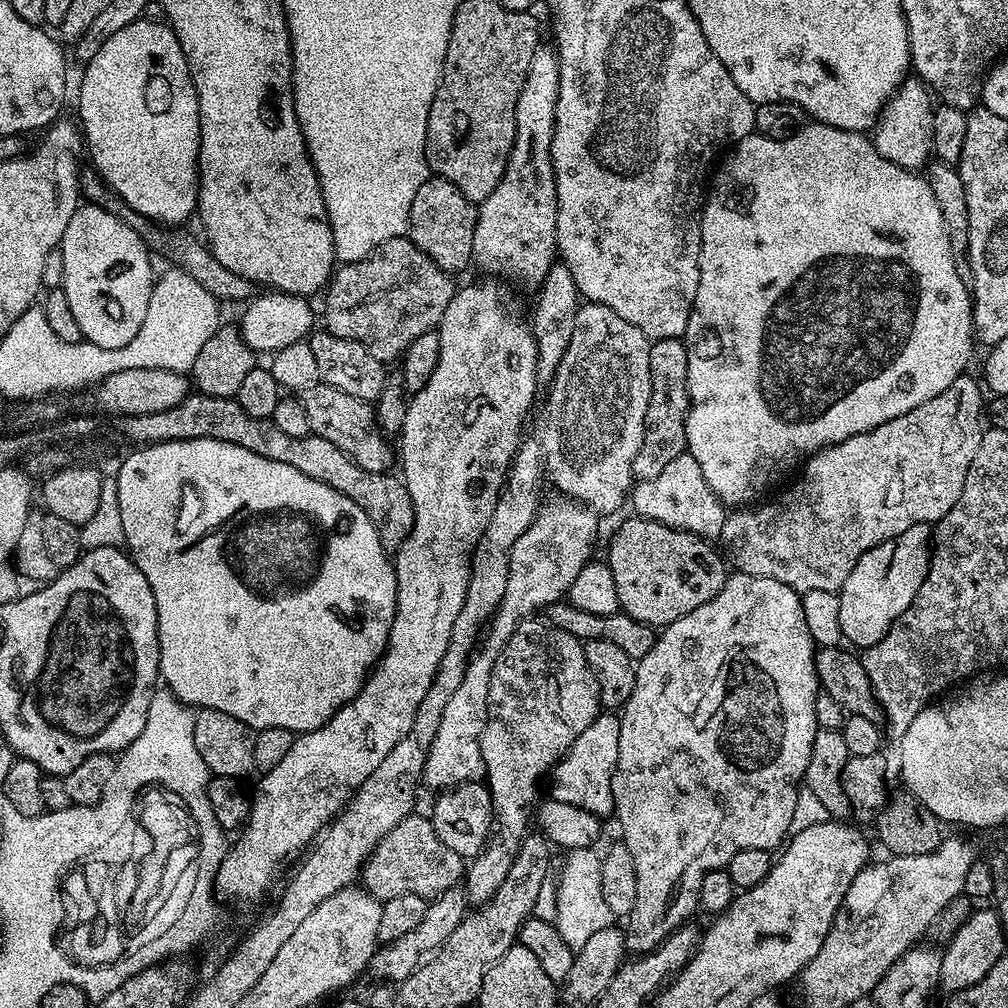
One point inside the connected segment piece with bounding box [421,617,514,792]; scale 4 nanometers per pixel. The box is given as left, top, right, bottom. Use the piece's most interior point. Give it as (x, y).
(454, 758)

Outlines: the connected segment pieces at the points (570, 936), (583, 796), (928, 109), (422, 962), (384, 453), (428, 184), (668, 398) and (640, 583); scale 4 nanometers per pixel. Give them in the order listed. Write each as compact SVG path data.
M575 848L564 864L556 885L555 926L563 941L573 950L579 950L599 930L611 927L614 917L602 895L601 857L592 848Z
M601 714L578 736L564 759L552 769L551 799L570 802L582 810L601 818L613 815L618 804L614 791L614 777L617 775L618 742L620 741L620 716Z
M908 78L893 92L892 97L880 111L880 119L875 125L874 143L878 154L903 168L920 170L929 163L932 150L933 97L929 89L919 79Z
M460 886L435 897L429 903L422 922L418 922L414 930L407 932L403 938L377 947L370 961L370 972L373 972L377 976L376 980L380 982L399 982L410 978L410 974L422 970L422 966L426 966L426 962L430 962L438 954L438 950L442 950L446 938L450 938L450 934L454 934L454 930L458 930L458 926L464 921L469 906L467 895Z
M321 382L306 393L302 403L310 418L310 426L315 435L326 438L338 445L339 448L343 448L366 470L383 472L389 467L387 464L392 460L392 452L388 449L387 442L380 437L381 429L378 427L378 416L369 401L358 398L354 394L342 394L342 390Z
M433 175L422 186L418 186L418 194L414 194L414 206L410 206L408 219L408 239L427 254L442 271L457 274L467 264L473 263L472 247L474 246L474 226L476 225L477 205L472 204L454 186L454 182L443 180Z
M683 339L654 340L650 343L650 402L644 423L644 441L634 454L633 481L654 478L674 458L685 455L688 447L684 417L688 406L688 345Z
M633 515L631 519L624 520L617 526L606 557L606 563L616 579L618 602L627 616L643 624L667 626L690 614L690 610L698 610L702 602L710 602L710 598L714 598L714 594L722 590L726 579L724 560L712 549L715 547L709 541L692 532L683 532L644 516Z

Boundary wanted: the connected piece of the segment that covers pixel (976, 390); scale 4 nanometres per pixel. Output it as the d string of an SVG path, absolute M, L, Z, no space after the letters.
M965 374L954 378L954 382L950 382L950 386L946 386L946 390L942 390L942 394L938 394L938 398L930 398L930 402L922 402L922 406L918 406L914 410L910 410L906 414L902 414L874 430L863 432L862 434L854 434L842 442L830 444L827 448L822 448L819 452L807 457L806 465L808 464L808 469L797 478L796 485L793 488L785 490L784 497L780 500L780 512L776 508L772 508L767 512L766 509L760 508L761 506L745 511L748 512L745 516L740 513L743 512L740 510L729 511L724 518L724 535L722 540L723 543L732 544L732 556L736 559L735 567L739 571L749 572L752 576L778 578L778 582L790 586L799 594L812 590L826 590L827 592L839 593L840 588L846 582L846 578L850 578L850 570L854 570L854 566L860 561L864 552L869 552L871 548L877 548L879 544L892 540L898 534L910 530L910 526L915 524L935 525L937 520L941 520L951 510L954 502L958 502L958 498L964 489L966 474L974 462L974 454L978 454L980 443L986 431L985 393L982 391L981 385L979 383L976 385L970 376Z

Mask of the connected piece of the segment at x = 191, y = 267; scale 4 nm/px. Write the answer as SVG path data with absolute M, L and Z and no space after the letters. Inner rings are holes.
M89 170L88 173L83 173L80 176L80 187L85 201L102 205L106 211L120 216L141 236L144 243L157 257L159 257L158 255L165 256L169 260L167 262L169 265L179 268L181 272L194 278L194 282L198 282L198 286L205 288L217 300L221 302L227 302L227 300L247 302L257 295L257 285L253 284L251 280L244 280L242 274L234 274L234 270L226 270L226 266L222 266L222 262L218 262L218 258L212 256L212 249L199 235L196 235L197 237L191 236L188 232L180 232L184 230L179 227L161 226L159 223L148 221L145 216L140 216L133 208L127 207L119 196L110 194L110 189L101 180L99 172Z

